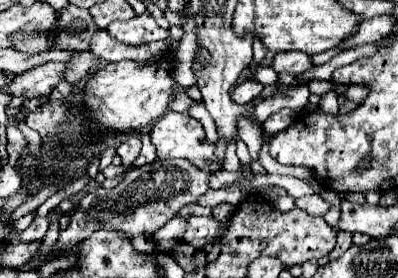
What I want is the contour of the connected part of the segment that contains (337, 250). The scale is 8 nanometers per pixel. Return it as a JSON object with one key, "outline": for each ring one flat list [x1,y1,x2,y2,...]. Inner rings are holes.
{"outline":[[339,232,337,234,337,244,333,248,333,252,329,254,329,260,335,260,337,256,341,256,345,250,349,250,353,246,353,240,351,240,351,234,349,232]]}

